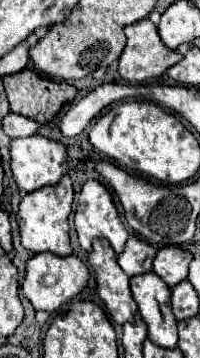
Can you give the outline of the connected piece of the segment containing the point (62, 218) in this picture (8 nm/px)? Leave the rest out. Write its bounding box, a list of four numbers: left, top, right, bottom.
[16,175,74,255]

